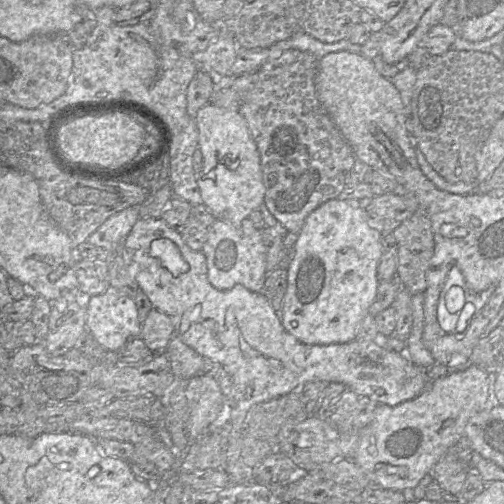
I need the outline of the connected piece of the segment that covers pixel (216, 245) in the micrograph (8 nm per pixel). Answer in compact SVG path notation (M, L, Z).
M249 217L242 220L239 228L229 222L215 219L207 227L207 240L202 252L206 257L207 276L210 284L220 291L230 290L241 284L252 292L262 292L266 278L265 245L261 230L254 227Z

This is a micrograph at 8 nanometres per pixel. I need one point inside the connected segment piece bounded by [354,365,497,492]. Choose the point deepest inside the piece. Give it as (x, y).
(403, 443)

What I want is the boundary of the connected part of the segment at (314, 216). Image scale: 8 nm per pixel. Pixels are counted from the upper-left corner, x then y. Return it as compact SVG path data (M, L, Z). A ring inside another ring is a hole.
M335 198L328 200L314 209L305 219L305 222L297 234L297 241L294 245L294 257L287 269L287 289L281 307L281 322L285 330L300 342L306 345L329 345L347 343L357 338L361 321L368 314L369 308L377 294L379 281L377 278L377 268L382 256L382 234L368 225L368 215L365 208L360 208L357 204L350 204L347 200ZM352 248L355 255L349 256L346 250Z

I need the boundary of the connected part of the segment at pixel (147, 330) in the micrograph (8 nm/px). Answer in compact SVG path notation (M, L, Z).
M152 307L140 335L147 347L153 353L165 352L174 334L175 327L170 316Z

